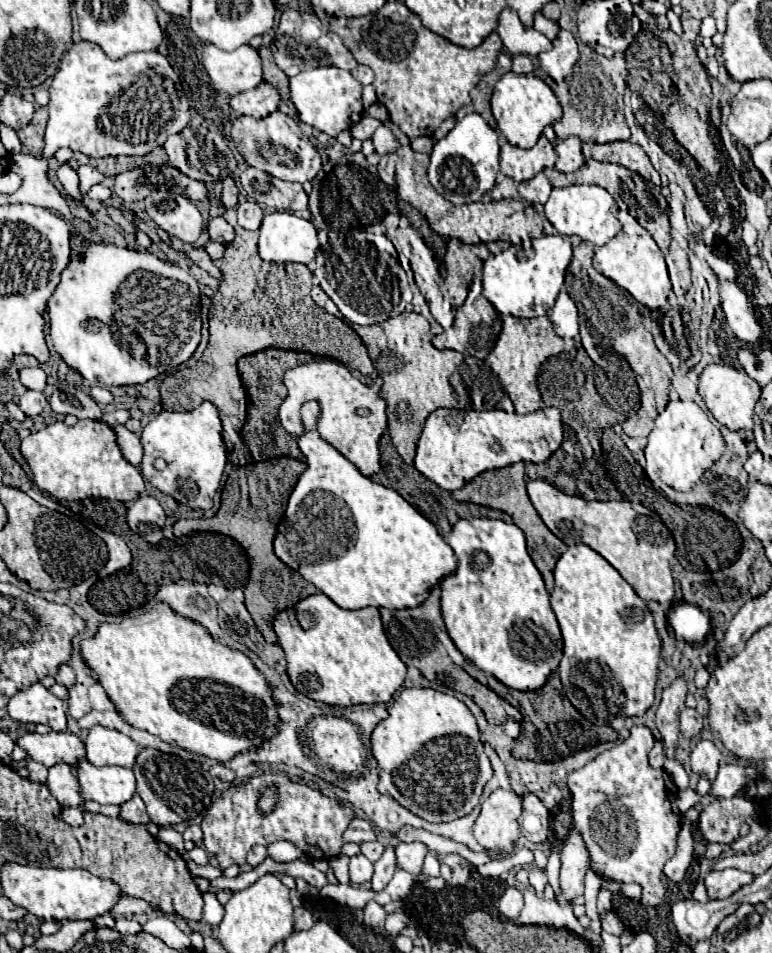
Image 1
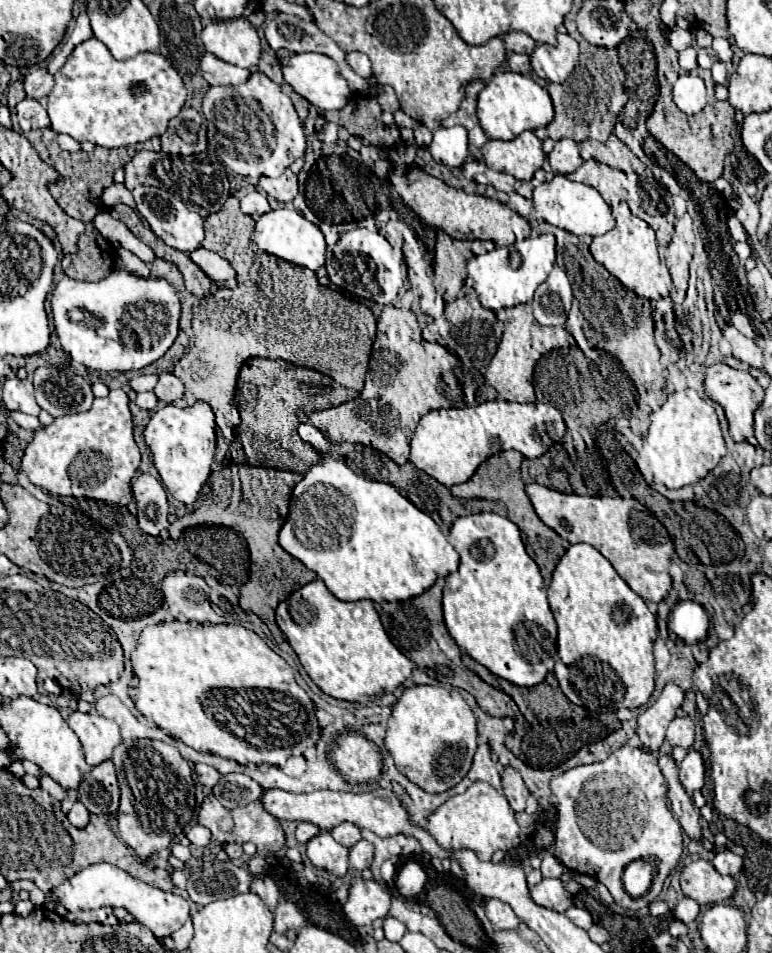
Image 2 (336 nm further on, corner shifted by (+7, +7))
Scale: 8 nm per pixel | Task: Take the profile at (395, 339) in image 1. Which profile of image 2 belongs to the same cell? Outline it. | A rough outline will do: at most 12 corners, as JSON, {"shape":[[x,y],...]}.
{"shape":[[411,310],[377,318],[361,408],[317,410],[337,444],[409,460],[429,410],[465,407],[460,361]]}

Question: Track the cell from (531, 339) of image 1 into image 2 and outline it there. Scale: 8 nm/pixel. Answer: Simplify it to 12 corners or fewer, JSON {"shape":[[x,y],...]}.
{"shape":[[507,308],[485,380],[507,402],[535,402],[533,368],[568,336]]}

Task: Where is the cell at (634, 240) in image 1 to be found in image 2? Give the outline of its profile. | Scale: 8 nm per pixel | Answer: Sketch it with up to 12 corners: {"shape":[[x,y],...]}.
{"shape":[[625,202],[593,258],[647,300],[667,296],[653,228]]}

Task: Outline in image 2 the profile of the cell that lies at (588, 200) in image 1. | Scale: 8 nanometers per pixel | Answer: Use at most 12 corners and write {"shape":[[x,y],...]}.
{"shape":[[555,176],[533,214],[577,236],[615,226],[595,188]]}

